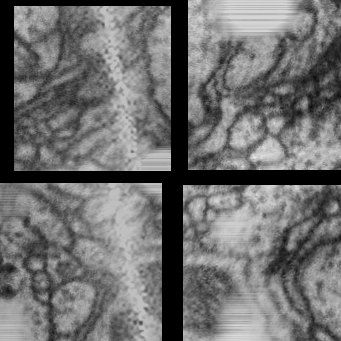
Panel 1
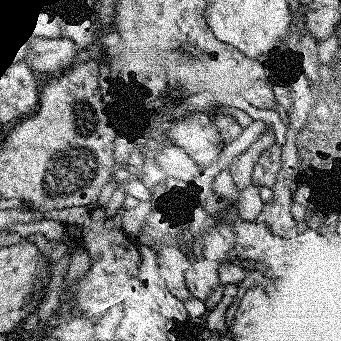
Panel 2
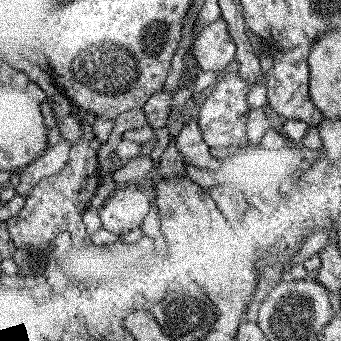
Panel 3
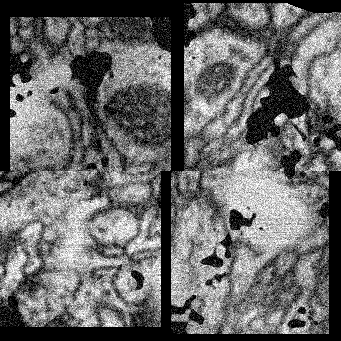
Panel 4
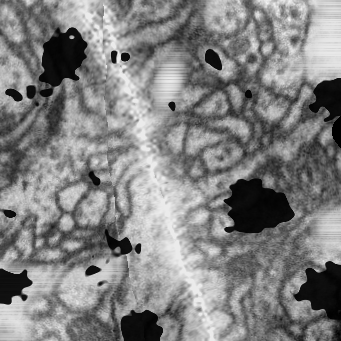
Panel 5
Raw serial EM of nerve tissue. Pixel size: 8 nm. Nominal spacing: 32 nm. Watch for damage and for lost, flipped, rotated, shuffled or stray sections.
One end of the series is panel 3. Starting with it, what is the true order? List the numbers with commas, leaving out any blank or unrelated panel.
3, 4, 2, 5, 1

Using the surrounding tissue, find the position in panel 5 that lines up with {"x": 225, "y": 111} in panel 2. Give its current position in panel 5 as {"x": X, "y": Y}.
{"x": 233, "y": 92}

